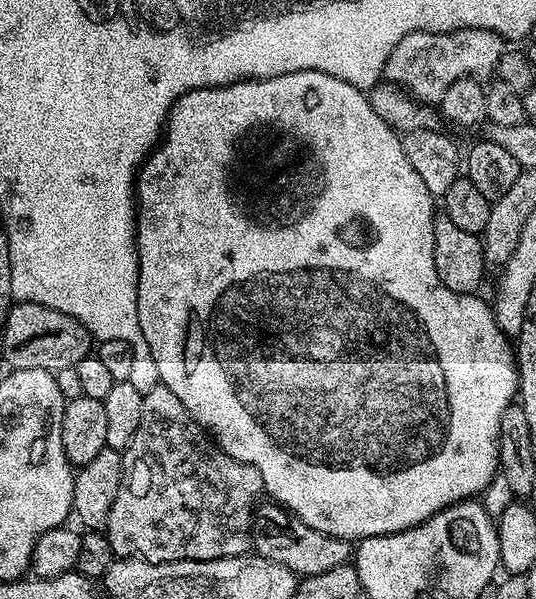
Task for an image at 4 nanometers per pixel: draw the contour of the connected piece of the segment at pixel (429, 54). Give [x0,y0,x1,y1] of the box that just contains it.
[384,28,503,106]

